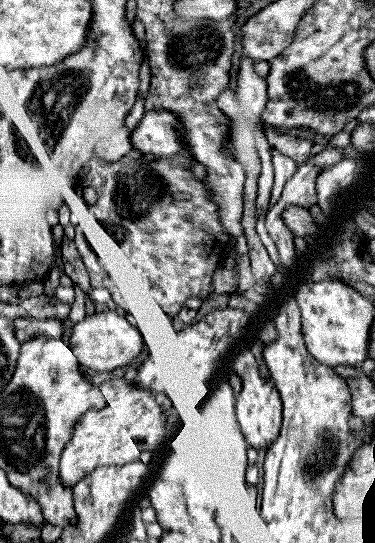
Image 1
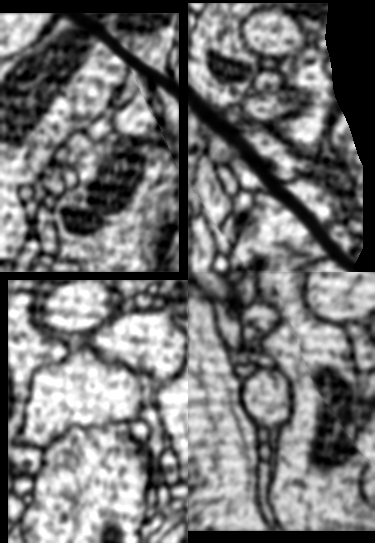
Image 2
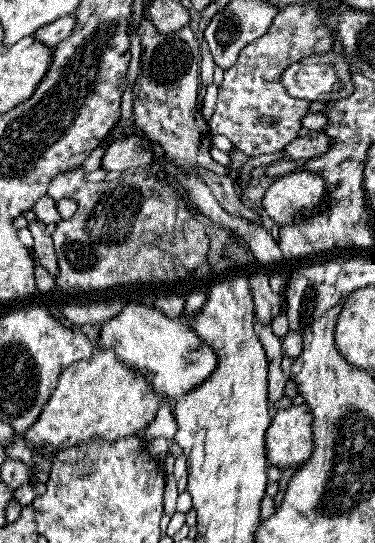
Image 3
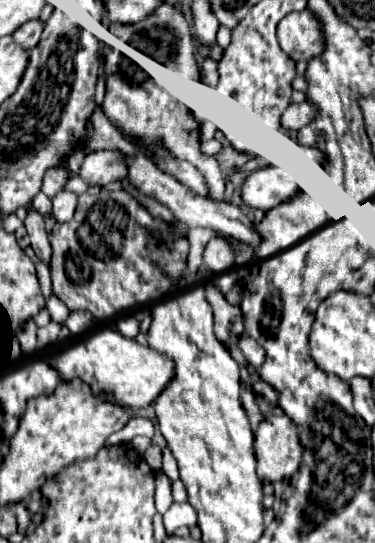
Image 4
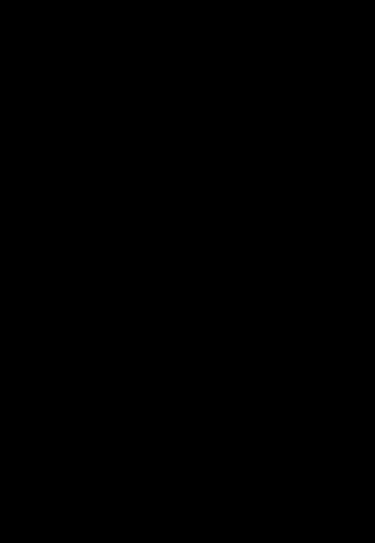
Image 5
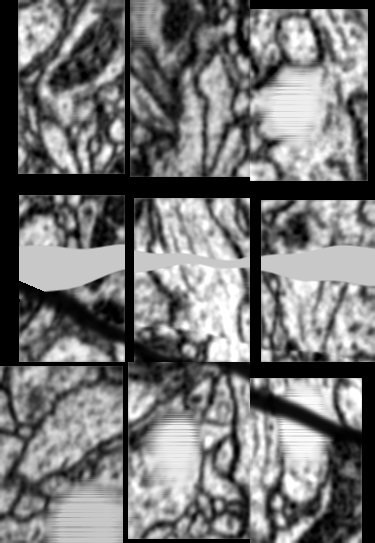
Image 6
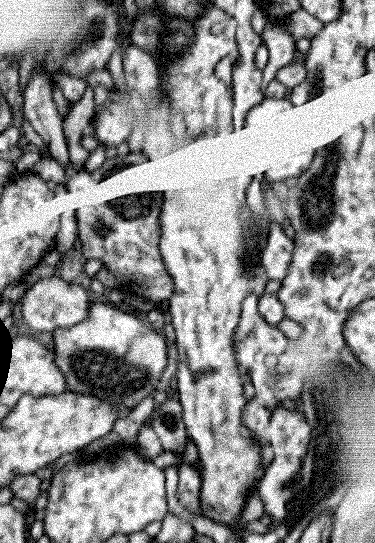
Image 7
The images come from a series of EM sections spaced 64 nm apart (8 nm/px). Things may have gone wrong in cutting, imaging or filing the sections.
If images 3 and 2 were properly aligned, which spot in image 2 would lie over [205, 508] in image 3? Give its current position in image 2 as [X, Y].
[197, 471]

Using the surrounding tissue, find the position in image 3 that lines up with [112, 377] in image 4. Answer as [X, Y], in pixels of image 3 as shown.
[138, 357]

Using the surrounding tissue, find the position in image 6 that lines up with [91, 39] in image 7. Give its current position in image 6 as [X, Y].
[97, 53]

